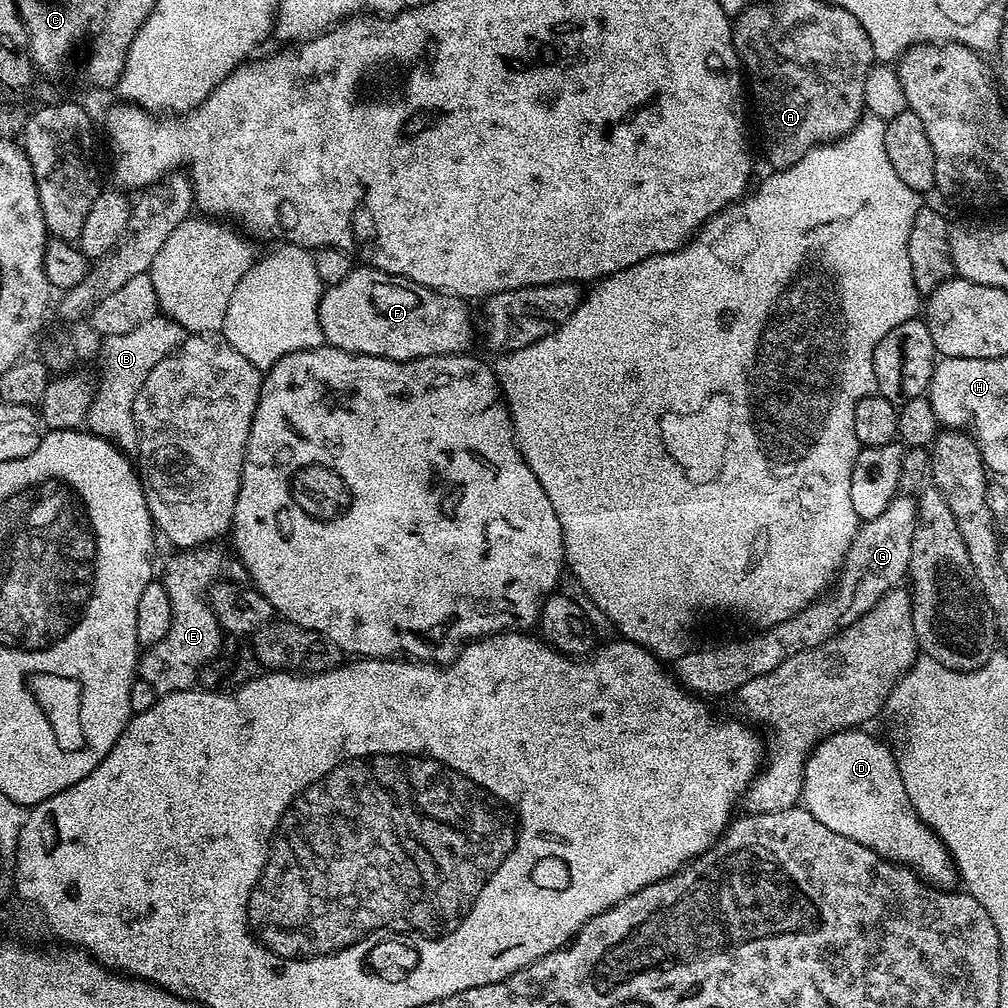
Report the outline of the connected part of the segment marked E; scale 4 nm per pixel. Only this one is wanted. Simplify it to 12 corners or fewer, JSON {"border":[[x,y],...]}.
{"border":[[216,546],[181,551],[170,630],[147,645],[138,676],[157,694],[191,689],[221,651],[206,595]]}

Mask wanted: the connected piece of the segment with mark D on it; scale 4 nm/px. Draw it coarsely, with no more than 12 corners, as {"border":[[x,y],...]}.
{"border":[[859,727],[804,762],[822,826],[945,890],[948,847],[912,808],[896,754]]}

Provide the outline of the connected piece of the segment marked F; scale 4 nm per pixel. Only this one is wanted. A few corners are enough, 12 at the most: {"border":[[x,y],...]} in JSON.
{"border":[[356,266],[323,289],[325,341],[420,360],[472,340],[463,299]]}

